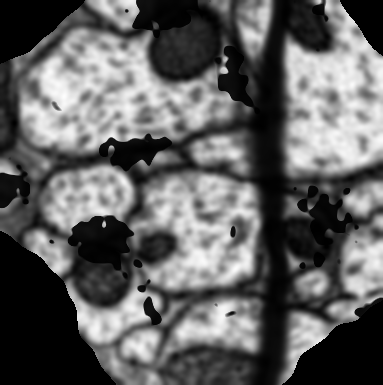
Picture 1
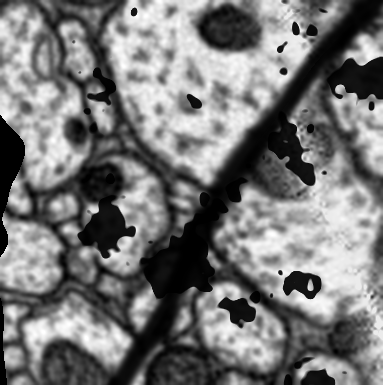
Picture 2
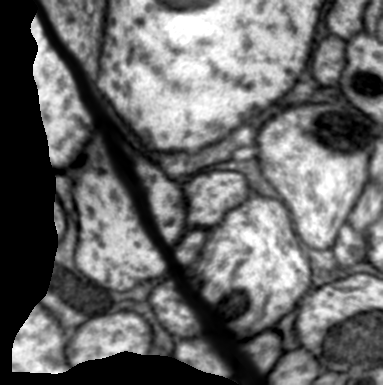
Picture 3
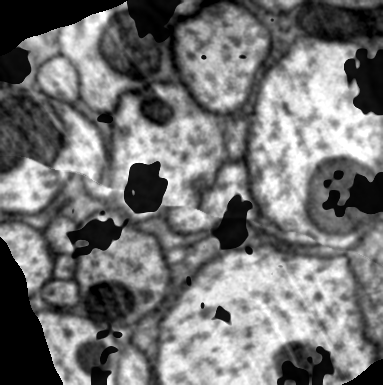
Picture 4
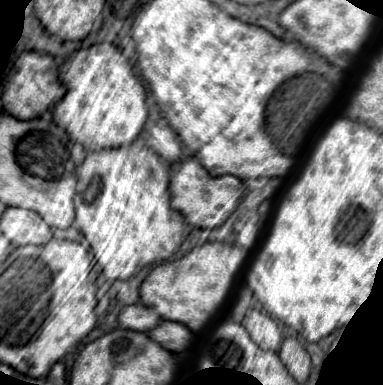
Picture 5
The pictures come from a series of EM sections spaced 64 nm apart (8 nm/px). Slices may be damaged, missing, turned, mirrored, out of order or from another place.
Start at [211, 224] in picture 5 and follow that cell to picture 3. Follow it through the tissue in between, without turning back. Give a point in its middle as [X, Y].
[212, 192]

